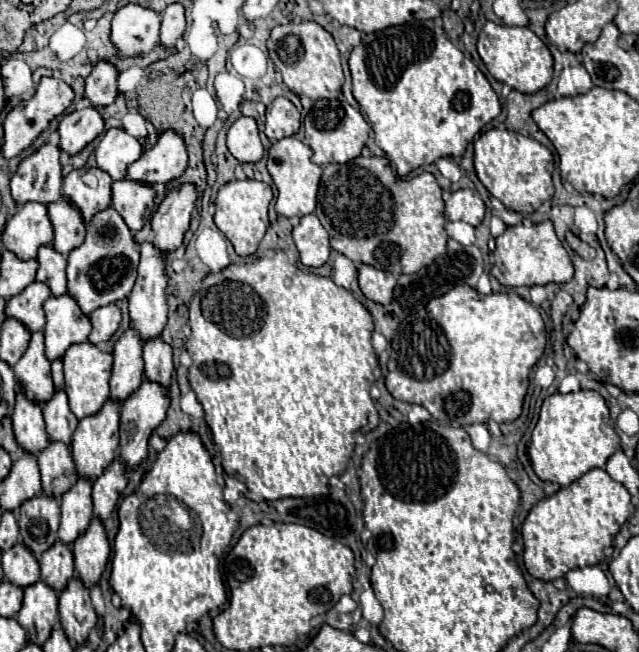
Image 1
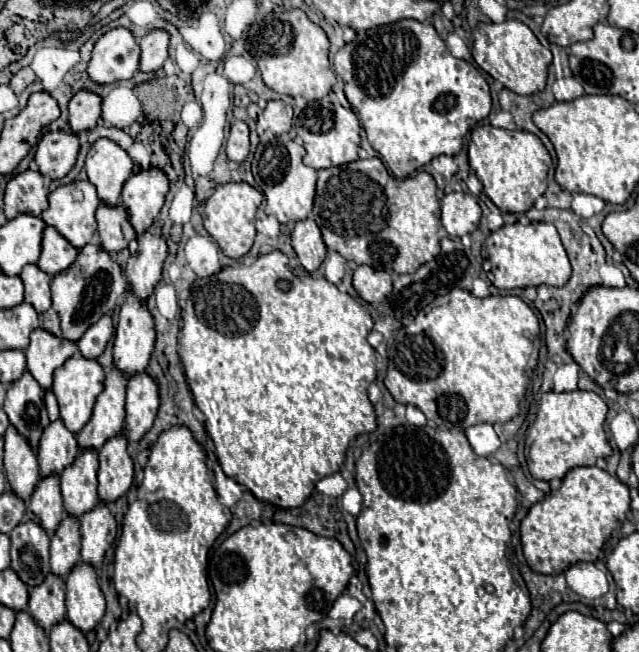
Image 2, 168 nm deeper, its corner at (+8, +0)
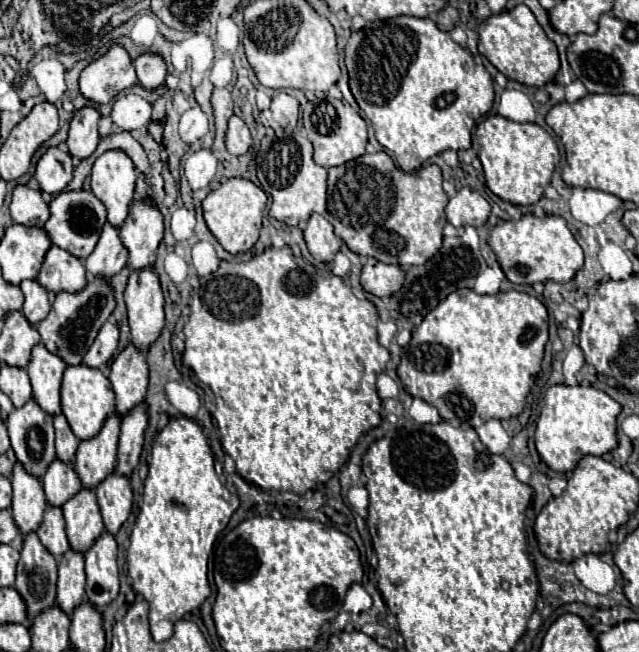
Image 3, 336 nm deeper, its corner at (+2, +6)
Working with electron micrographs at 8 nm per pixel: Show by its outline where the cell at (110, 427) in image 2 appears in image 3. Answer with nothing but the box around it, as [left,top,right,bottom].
[76,410,122,488]

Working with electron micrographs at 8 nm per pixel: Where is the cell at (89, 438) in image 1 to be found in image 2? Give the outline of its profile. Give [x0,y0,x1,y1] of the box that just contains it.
[60,450,98,520]

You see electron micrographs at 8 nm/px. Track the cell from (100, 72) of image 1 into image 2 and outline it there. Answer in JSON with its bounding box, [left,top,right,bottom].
[68,92,100,136]

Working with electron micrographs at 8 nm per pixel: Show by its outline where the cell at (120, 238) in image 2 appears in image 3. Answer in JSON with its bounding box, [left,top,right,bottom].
[86,222,128,278]

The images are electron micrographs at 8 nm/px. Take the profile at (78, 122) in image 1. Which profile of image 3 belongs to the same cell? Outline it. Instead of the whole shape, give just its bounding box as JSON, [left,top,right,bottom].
[34,146,74,194]

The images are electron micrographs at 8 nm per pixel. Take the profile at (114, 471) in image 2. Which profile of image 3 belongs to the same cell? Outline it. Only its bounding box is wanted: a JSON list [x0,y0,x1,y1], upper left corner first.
[96,470,132,534]

